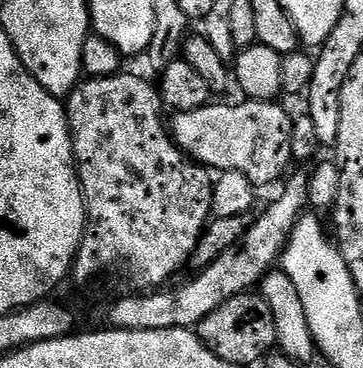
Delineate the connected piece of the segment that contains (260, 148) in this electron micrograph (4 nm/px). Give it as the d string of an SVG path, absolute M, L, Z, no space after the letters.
M247 99L242 103L246 104L211 102L196 110L174 112L174 121L171 119L168 127L189 159L219 173L244 174L256 186L277 185L287 175L286 167L292 164L294 120L274 100Z

